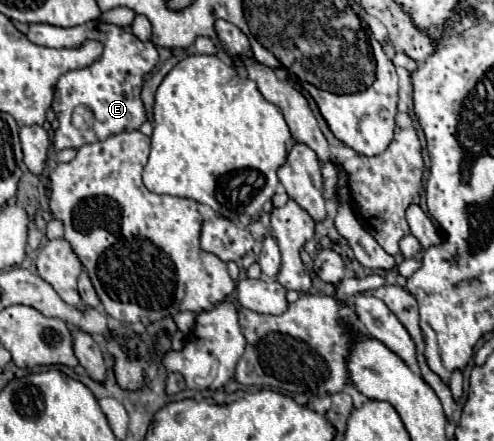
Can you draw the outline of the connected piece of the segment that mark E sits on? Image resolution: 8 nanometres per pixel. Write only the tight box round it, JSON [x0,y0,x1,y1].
[28,21,158,153]

